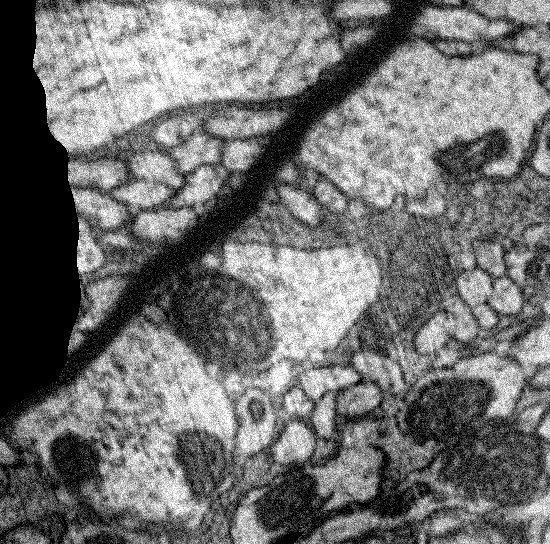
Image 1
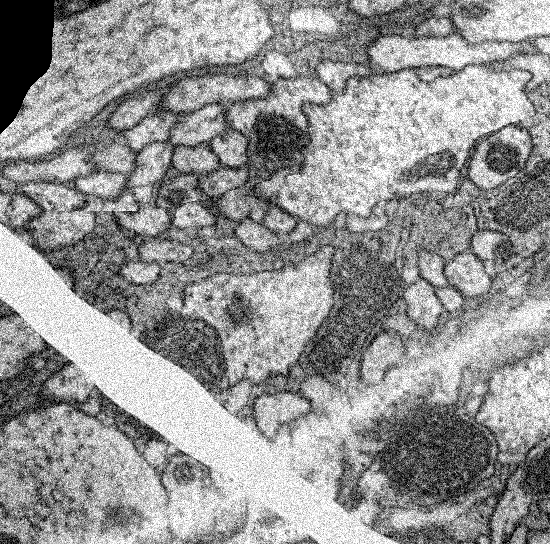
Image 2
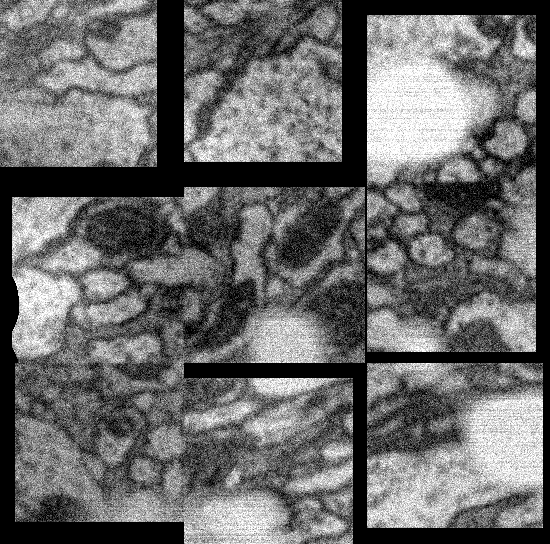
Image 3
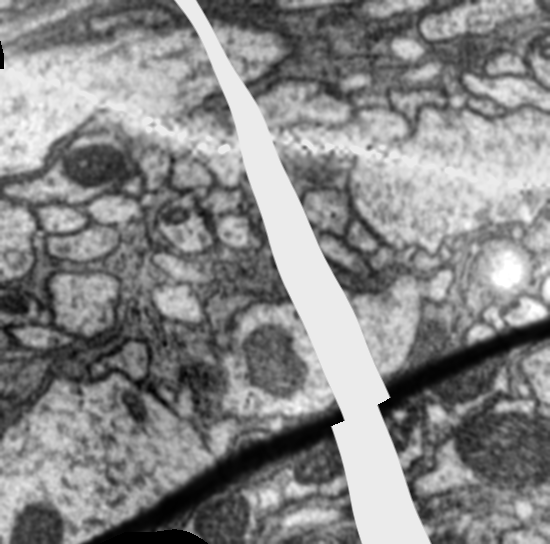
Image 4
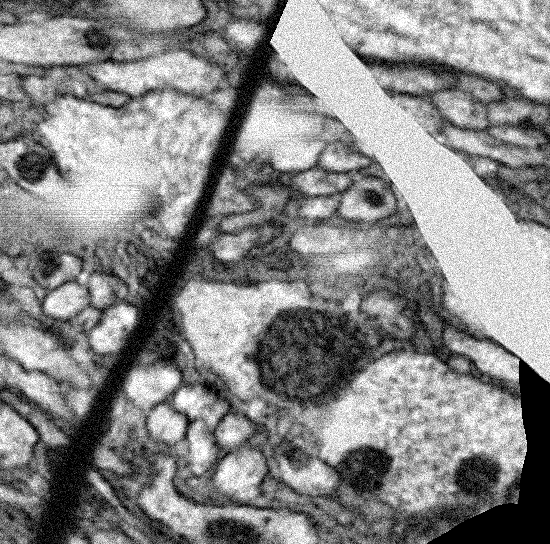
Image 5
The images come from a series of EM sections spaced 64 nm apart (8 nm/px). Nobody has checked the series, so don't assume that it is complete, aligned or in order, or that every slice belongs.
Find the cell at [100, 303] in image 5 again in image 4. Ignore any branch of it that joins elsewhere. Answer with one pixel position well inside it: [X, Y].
[492, 315]

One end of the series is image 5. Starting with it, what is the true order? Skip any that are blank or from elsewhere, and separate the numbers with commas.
5, 1, 2, 4, 3

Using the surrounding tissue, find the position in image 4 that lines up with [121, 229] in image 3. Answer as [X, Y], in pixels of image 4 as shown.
[95, 165]

